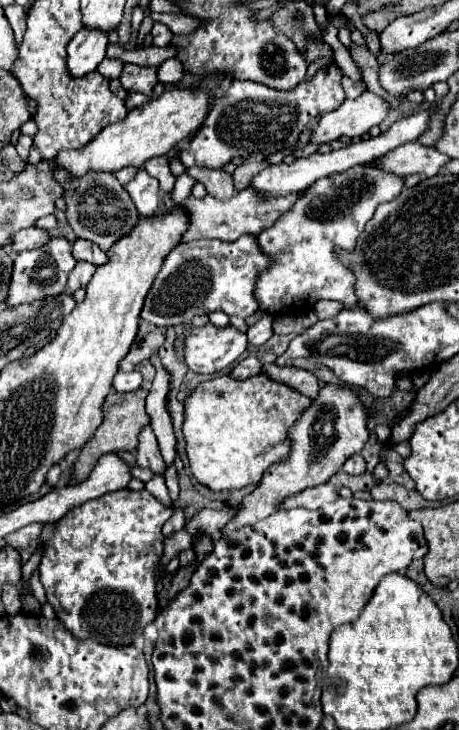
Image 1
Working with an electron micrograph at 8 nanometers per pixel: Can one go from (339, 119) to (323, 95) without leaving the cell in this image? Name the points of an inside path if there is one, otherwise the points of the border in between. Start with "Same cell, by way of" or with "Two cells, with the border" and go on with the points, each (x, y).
Two cells, with the border (310, 128), (316, 120), (321, 118), (321, 115), (341, 107), (346, 98)

